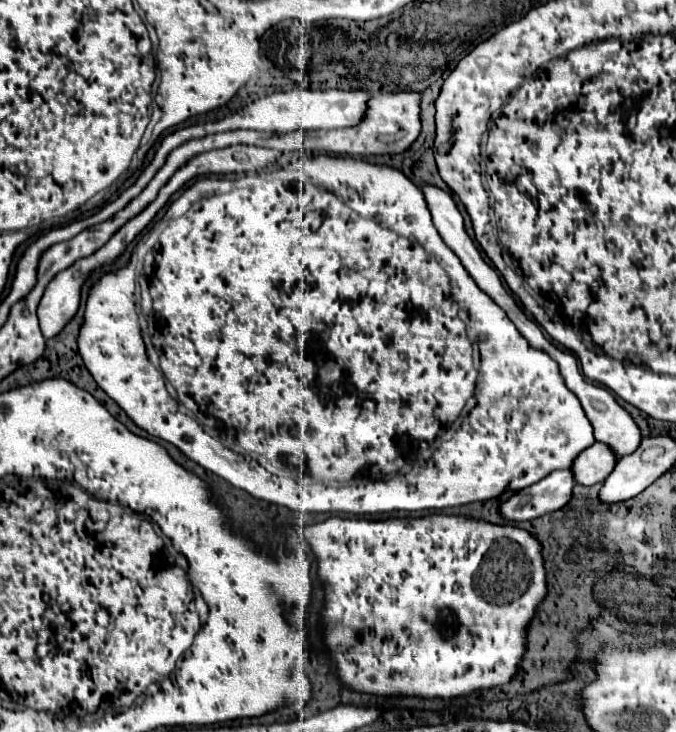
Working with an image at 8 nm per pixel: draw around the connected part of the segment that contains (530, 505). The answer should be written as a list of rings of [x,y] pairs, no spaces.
[[[570,469],[550,473],[546,481],[530,485],[530,489],[522,489],[504,501],[500,505],[500,515],[508,521],[534,521],[546,513],[562,509],[570,501],[572,487],[574,481]]]

